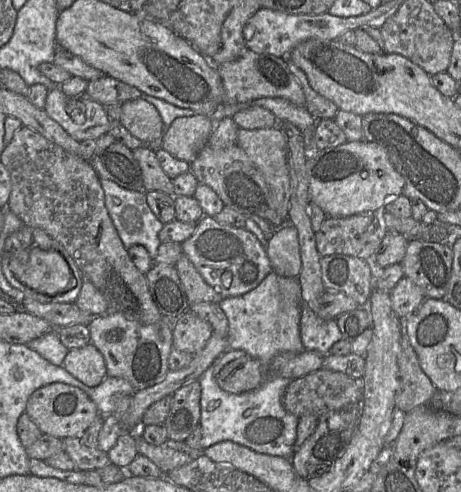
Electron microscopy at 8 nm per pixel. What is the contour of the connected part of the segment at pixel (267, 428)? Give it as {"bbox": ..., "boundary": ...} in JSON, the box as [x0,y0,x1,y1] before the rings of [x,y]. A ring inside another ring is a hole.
{"bbox":[197,357,300,459],"boundary":[[[256,357],[252,358],[259,360],[268,369],[266,380],[253,391],[241,394],[230,394],[223,391],[214,379],[213,366],[209,367],[197,380],[201,387],[199,420],[199,426],[202,431],[200,441],[201,449],[205,450],[206,448],[222,441],[231,441],[257,453],[290,459],[295,452],[297,426],[300,418],[289,413],[283,407],[282,397],[292,380],[272,374],[270,371],[270,362],[262,361]]]}

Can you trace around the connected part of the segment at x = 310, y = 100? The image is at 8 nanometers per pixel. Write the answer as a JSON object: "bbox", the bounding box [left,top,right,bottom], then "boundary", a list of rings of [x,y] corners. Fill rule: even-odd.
{"bbox":[285,57,340,120],"boundary":[[[288,57],[285,58],[289,70],[296,77],[305,95],[304,108],[316,119],[333,120],[340,110],[336,104],[318,94],[309,84],[306,74],[296,66]]]}

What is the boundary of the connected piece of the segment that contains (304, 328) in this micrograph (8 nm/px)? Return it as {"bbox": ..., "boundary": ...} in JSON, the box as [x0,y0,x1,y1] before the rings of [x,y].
{"bbox":[300,303,343,356],"boundary":[[[304,303],[300,320],[302,351],[315,351],[323,356],[329,354],[332,346],[343,339],[336,320],[323,320]]]}

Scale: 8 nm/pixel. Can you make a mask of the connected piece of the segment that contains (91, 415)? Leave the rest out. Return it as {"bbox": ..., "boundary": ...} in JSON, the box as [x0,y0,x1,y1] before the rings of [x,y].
{"bbox":[25,383,99,439],"boundary":[[[51,383],[34,391],[28,398],[25,413],[42,434],[58,439],[80,437],[99,417],[94,402],[79,388]]]}

